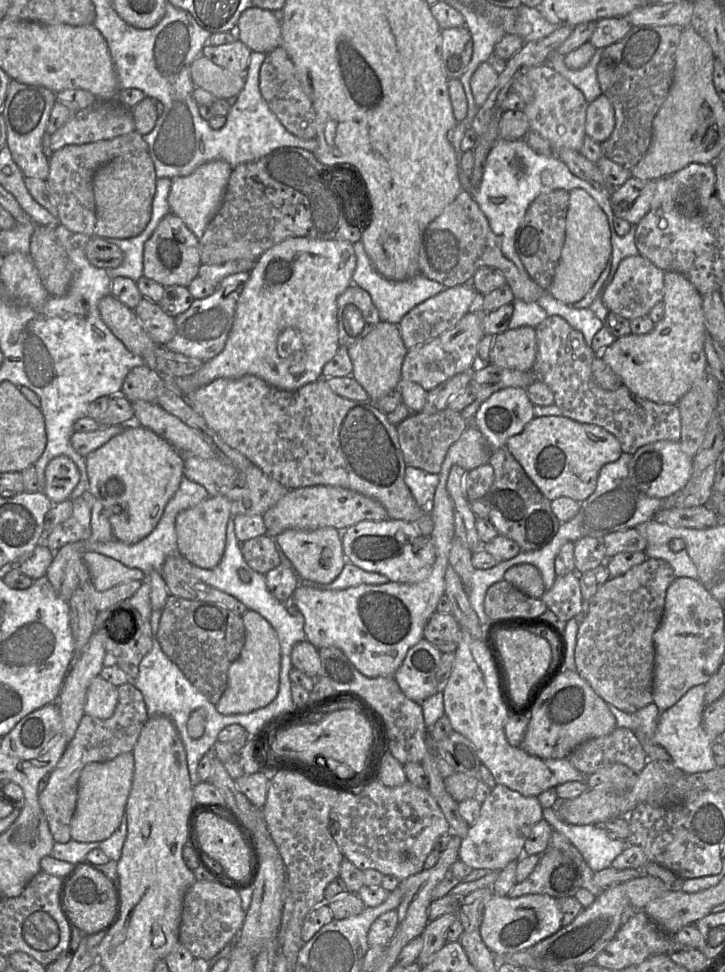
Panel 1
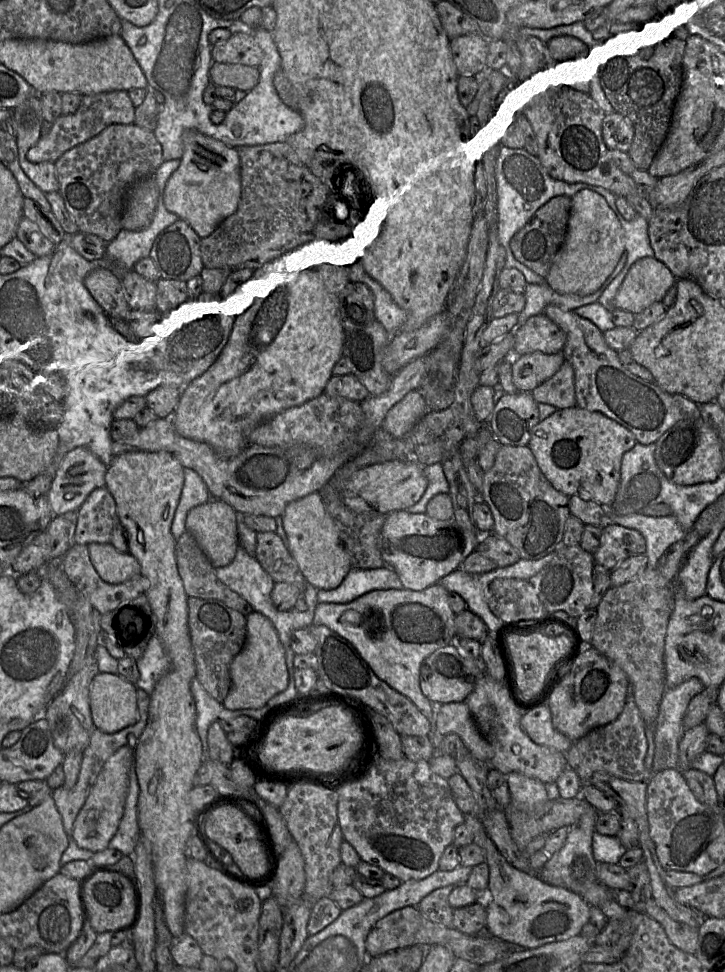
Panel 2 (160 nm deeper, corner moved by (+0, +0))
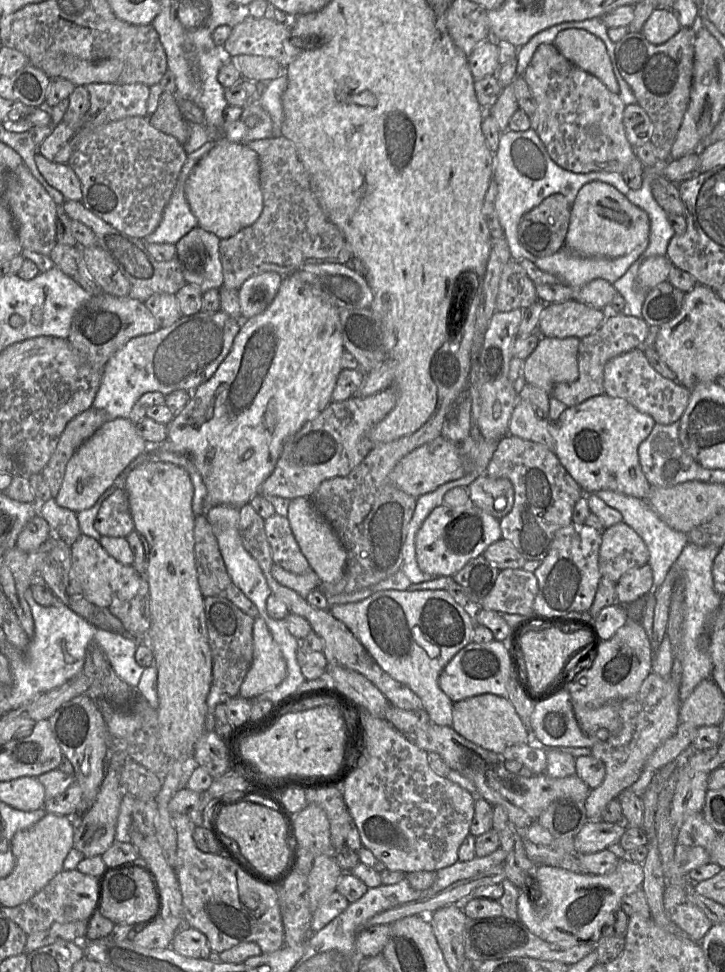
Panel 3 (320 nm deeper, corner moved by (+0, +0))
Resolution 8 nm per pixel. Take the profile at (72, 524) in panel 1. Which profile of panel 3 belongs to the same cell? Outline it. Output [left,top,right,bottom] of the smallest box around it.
[94,488,135,537]

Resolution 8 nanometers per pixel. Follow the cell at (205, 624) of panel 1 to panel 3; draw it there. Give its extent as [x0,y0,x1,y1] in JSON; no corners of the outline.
[204,597,254,698]

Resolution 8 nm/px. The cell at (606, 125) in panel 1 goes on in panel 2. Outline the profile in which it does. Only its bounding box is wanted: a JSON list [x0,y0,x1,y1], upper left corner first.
[602,101,634,151]

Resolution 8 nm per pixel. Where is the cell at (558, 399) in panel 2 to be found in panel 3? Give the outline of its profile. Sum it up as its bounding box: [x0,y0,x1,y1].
[550,313,649,407]

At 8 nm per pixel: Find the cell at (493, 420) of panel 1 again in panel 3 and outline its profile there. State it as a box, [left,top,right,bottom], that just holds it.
[508,398,556,452]

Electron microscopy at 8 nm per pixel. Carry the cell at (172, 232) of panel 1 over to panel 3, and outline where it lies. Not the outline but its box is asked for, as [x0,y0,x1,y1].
[175,226,223,293]

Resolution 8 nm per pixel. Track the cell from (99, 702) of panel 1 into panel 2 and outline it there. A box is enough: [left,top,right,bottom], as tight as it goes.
[89,673,138,733]

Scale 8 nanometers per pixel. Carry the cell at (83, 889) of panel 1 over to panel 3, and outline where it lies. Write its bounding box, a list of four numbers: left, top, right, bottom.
[97,868,162,926]

